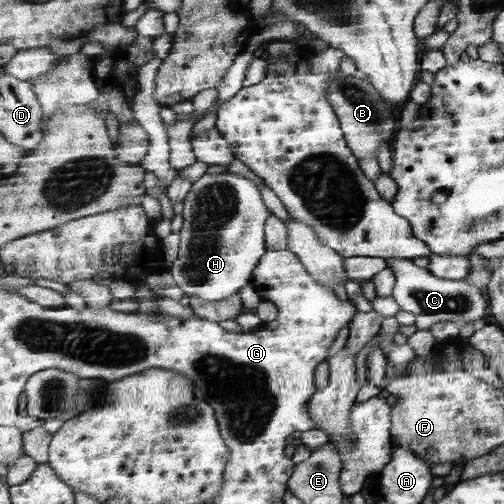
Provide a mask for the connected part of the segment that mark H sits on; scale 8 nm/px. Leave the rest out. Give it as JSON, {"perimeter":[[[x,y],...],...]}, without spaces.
{"perimeter":[[[205,173],[194,182],[193,188],[183,203],[182,249],[179,251],[179,259],[169,270],[175,284],[188,297],[199,296],[211,302],[225,300],[237,294],[243,286],[252,283],[255,268],[258,268],[262,257],[268,251],[266,223],[272,213],[263,202],[259,186],[249,178],[234,173]]]}

